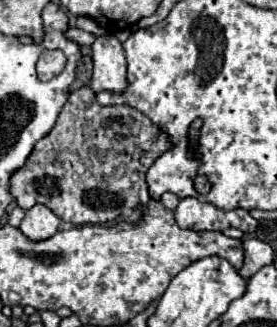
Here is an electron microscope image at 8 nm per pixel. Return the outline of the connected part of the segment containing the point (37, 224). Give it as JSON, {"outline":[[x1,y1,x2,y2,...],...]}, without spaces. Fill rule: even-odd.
{"outline":[[33,205,29,211,25,211,25,217,19,225,19,229,31,239,31,241,43,241,53,237,59,231,61,219,45,205]]}

